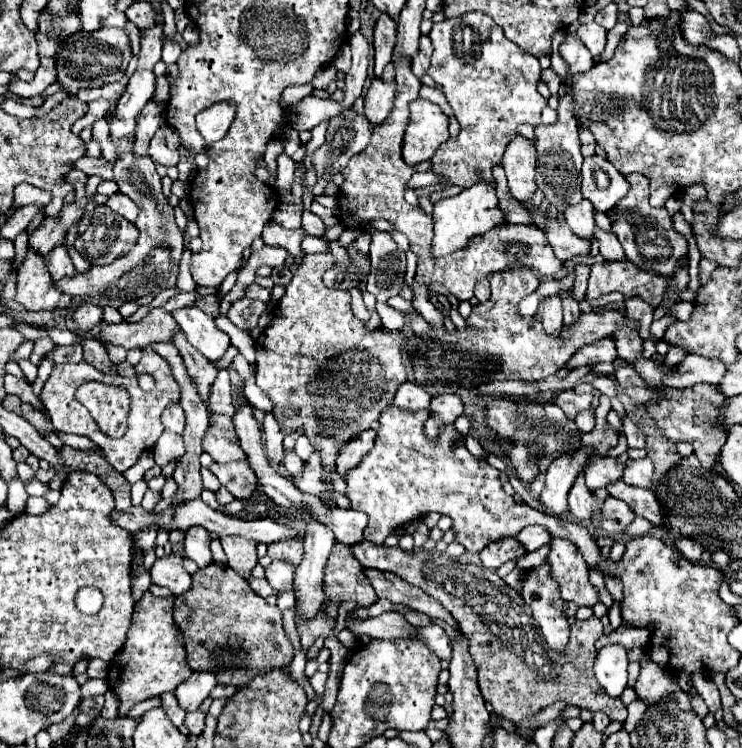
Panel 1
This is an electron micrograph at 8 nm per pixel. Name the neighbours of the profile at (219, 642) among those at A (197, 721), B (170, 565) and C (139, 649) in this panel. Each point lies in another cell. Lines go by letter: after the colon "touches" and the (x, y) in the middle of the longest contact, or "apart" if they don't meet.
A: apart
B: touches (187, 589)
C: touches (181, 635)

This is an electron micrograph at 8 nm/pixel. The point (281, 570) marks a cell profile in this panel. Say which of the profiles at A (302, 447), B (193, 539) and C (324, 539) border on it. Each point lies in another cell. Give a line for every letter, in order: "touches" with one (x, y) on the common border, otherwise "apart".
A: apart
B: apart
C: touches (293, 579)

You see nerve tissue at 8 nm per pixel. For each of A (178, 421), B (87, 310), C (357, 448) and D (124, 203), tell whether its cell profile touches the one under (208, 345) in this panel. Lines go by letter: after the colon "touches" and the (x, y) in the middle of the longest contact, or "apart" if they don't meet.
A: apart
B: apart
C: apart
D: apart

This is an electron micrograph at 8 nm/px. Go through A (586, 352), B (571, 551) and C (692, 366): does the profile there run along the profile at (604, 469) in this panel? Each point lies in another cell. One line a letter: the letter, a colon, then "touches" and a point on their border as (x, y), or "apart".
A: apart
B: apart
C: apart

